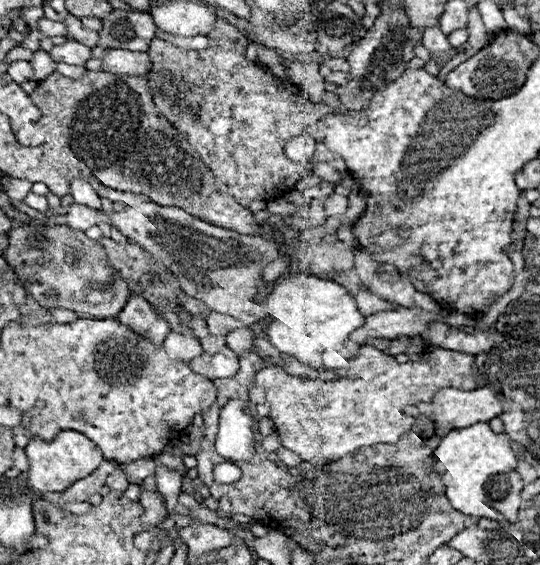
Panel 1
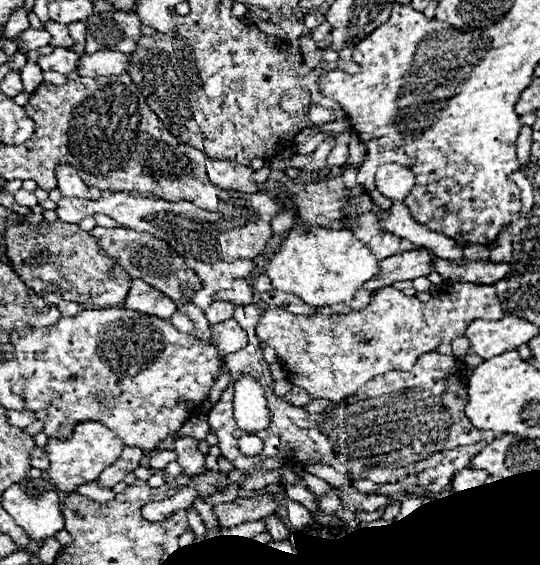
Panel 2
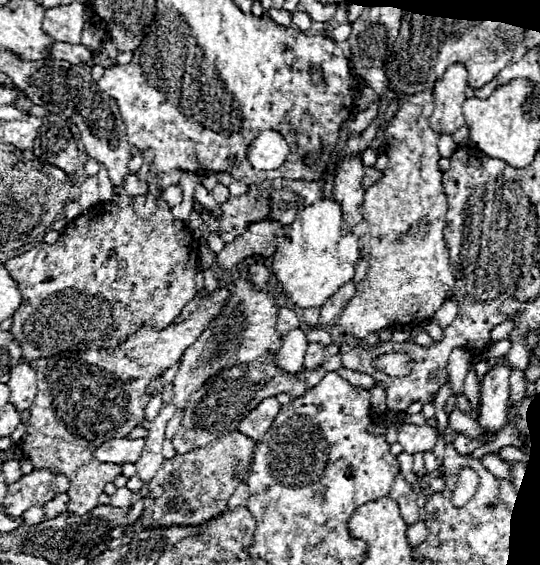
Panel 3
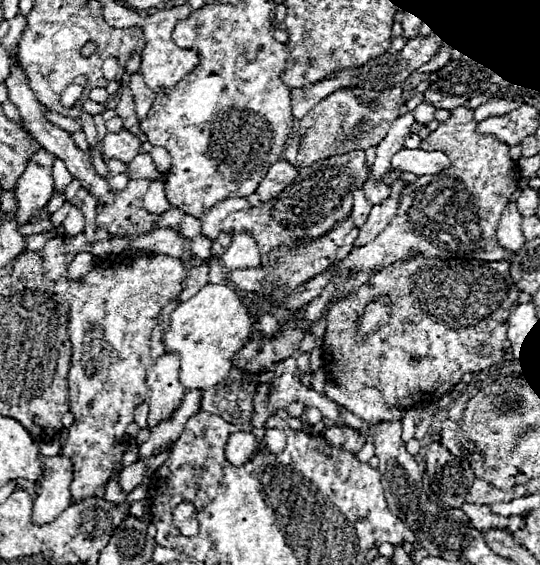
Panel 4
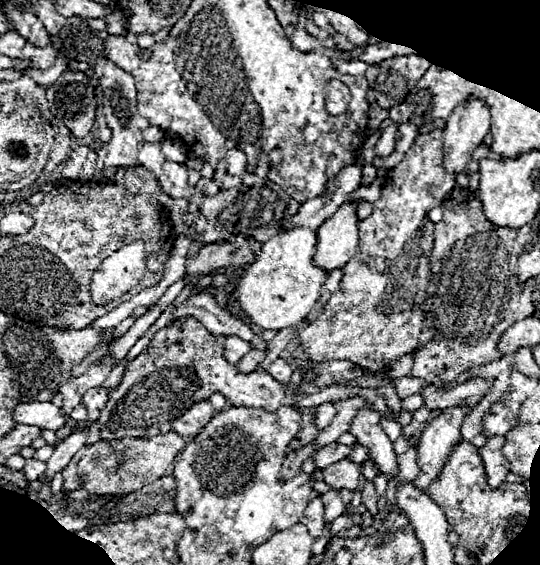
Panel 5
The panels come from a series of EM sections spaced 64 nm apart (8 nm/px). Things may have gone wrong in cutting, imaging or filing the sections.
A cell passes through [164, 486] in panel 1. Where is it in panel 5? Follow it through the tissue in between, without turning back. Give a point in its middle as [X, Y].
[345, 473]

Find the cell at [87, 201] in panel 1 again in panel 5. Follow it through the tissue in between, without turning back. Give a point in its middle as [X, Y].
[47, 415]

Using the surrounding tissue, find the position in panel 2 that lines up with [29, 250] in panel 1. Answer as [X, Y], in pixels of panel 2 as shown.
[26, 248]

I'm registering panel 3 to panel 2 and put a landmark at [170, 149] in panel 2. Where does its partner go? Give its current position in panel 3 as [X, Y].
[129, 344]

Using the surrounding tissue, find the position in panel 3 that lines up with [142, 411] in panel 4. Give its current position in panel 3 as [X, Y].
[371, 177]

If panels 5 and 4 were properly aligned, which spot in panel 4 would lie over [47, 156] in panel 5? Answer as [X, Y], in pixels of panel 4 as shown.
[461, 419]

